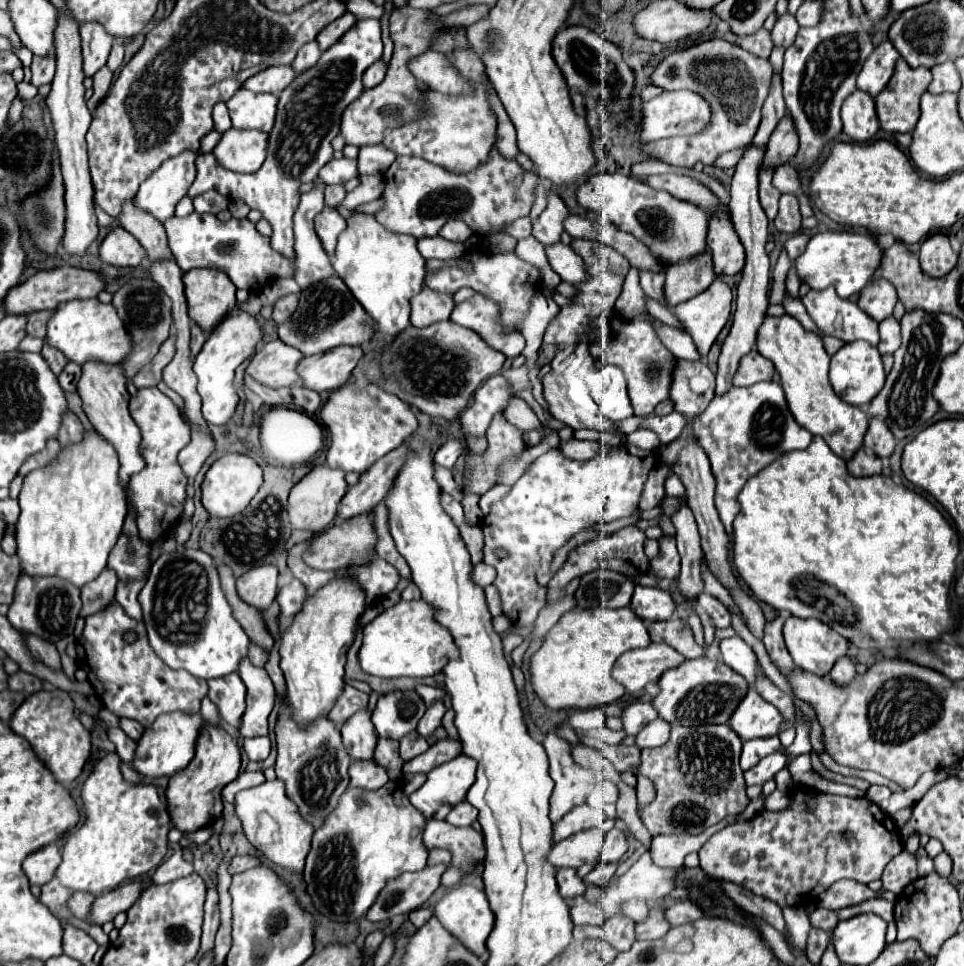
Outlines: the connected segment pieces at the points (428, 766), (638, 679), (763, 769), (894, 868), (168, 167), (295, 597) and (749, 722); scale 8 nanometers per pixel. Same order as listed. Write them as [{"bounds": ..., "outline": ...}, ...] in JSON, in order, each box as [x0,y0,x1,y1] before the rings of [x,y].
[{"bounds":[402,737,462,773],"outline":[[[446,737],[446,739],[440,739],[434,745],[430,745],[430,749],[424,751],[420,757],[414,757],[412,761],[406,761],[402,771],[404,773],[428,773],[436,765],[442,765],[442,763],[454,759],[460,753],[462,753],[460,741],[452,739],[452,737]]]},{"bounds":[612,643,684,693],"outline":[[[650,643],[644,649],[634,649],[618,657],[612,677],[624,685],[628,693],[642,691],[648,683],[662,677],[664,671],[678,667],[684,661],[680,653],[664,643]]]},{"bounds":[744,751,786,785],"outline":[[[776,751],[768,757],[764,757],[758,765],[754,765],[752,769],[748,769],[744,773],[746,777],[746,785],[756,785],[756,783],[764,783],[768,779],[772,779],[780,769],[784,769],[786,765],[786,755],[782,751]]]},{"bounds":[882,851,918,895],"outline":[[[902,851],[884,869],[882,883],[884,883],[884,889],[898,895],[916,877],[918,877],[918,873],[916,873],[916,857],[912,853],[908,853],[908,851]]]},{"bounds":[136,149,198,223],"outline":[[[186,149],[164,161],[164,165],[140,185],[136,195],[138,207],[152,213],[160,223],[172,217],[176,203],[186,195],[196,177],[196,157],[198,153]]]},{"bounds":[276,579,306,617],"outline":[[[292,579],[288,585],[284,585],[276,597],[280,609],[282,609],[282,615],[284,617],[292,617],[300,611],[302,603],[306,599],[306,587],[298,581],[298,579]]]},{"bounds":[730,689,782,741],"outline":[[[754,689],[748,691],[748,697],[744,697],[740,709],[736,709],[730,719],[730,727],[742,741],[754,737],[774,737],[778,735],[782,723],[782,713],[774,705],[766,703]]]}]

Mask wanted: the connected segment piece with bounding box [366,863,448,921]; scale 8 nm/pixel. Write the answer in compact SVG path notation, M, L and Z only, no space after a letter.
M426 865L422 871L402 873L390 879L386 887L378 893L378 899L368 909L366 917L370 921L384 921L394 915L410 913L418 909L440 885L442 873L448 865Z

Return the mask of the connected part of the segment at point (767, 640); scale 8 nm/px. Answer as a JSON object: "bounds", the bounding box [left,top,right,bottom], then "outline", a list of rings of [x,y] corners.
{"bounds":[764,615,792,669],"outline":[[[778,615],[774,621],[768,621],[764,627],[764,645],[766,651],[770,655],[770,659],[774,659],[774,663],[778,663],[778,669],[792,669],[792,657],[784,645],[782,639],[782,625],[784,625],[784,615]]]}

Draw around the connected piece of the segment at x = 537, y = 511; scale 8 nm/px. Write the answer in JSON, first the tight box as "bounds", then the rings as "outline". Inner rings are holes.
{"bounds":[482,443,656,627],"outline":[[[630,443],[618,445],[612,453],[602,453],[588,461],[572,461],[556,449],[550,449],[514,483],[510,495],[492,505],[482,523],[486,535],[484,563],[498,571],[494,585],[500,591],[504,615],[512,625],[526,627],[536,621],[538,611],[546,603],[546,589],[552,577],[550,561],[556,549],[572,535],[600,521],[634,515],[640,489],[654,461],[656,455],[652,451],[644,451]],[[498,549],[504,549],[508,555],[498,557]]]}

